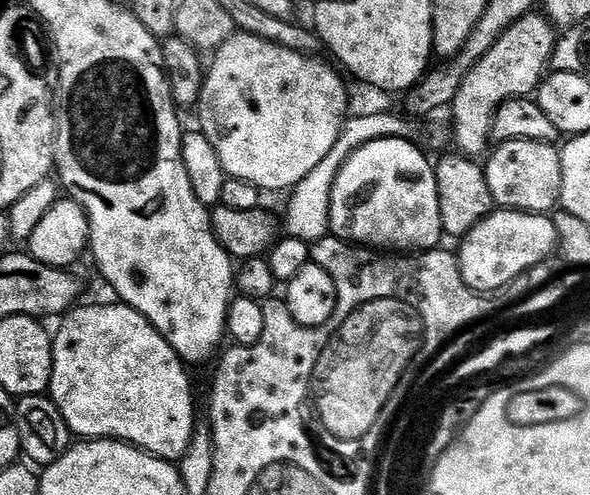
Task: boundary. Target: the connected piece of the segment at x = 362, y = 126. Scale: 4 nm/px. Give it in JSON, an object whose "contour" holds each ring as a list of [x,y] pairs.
{"contour":[[[372,113],[353,117],[351,116],[343,122],[341,134],[337,137],[332,151],[291,190],[290,201],[286,209],[286,221],[284,217],[284,229],[287,236],[298,238],[307,243],[313,243],[329,236],[332,187],[335,185],[335,179],[338,178],[338,172],[342,169],[343,163],[359,147],[368,142],[397,136],[396,119],[390,113]]]}

